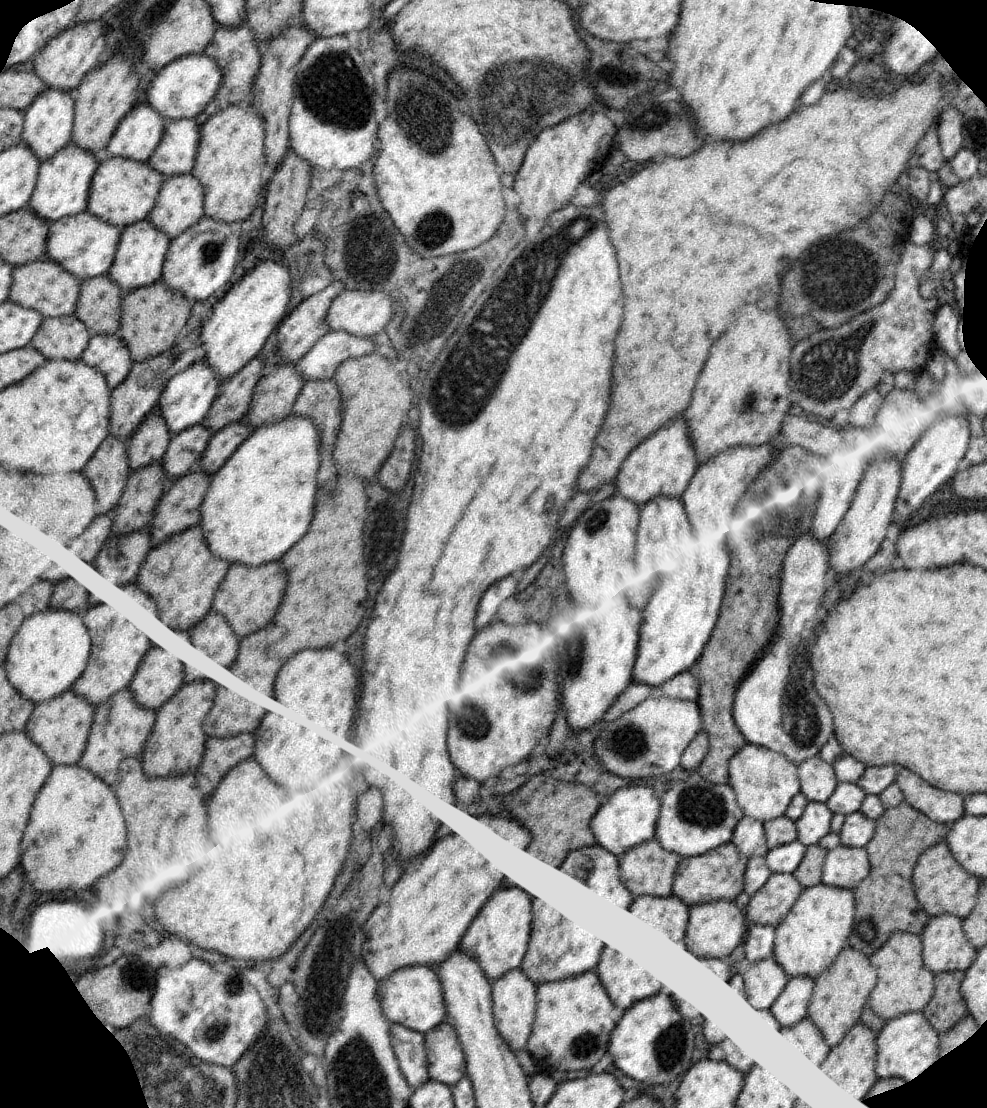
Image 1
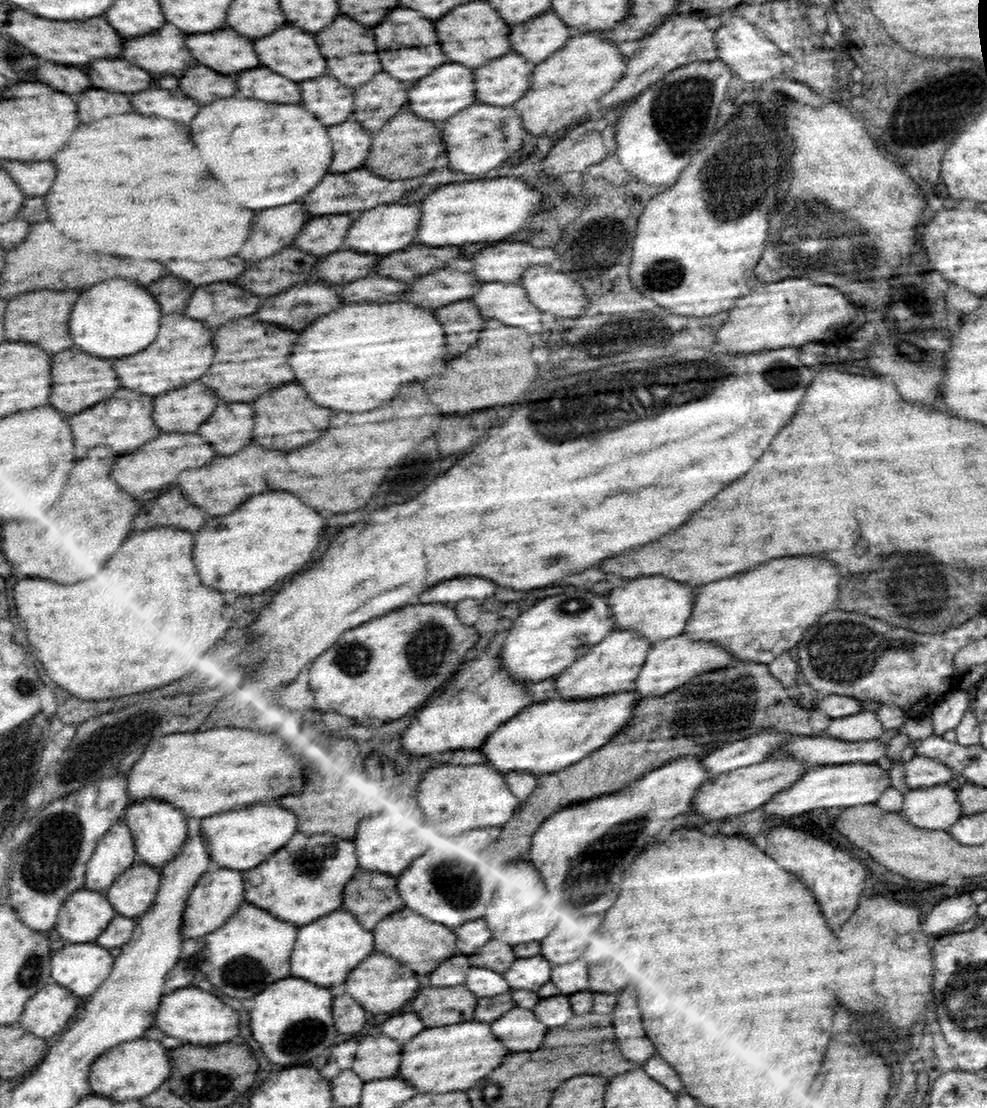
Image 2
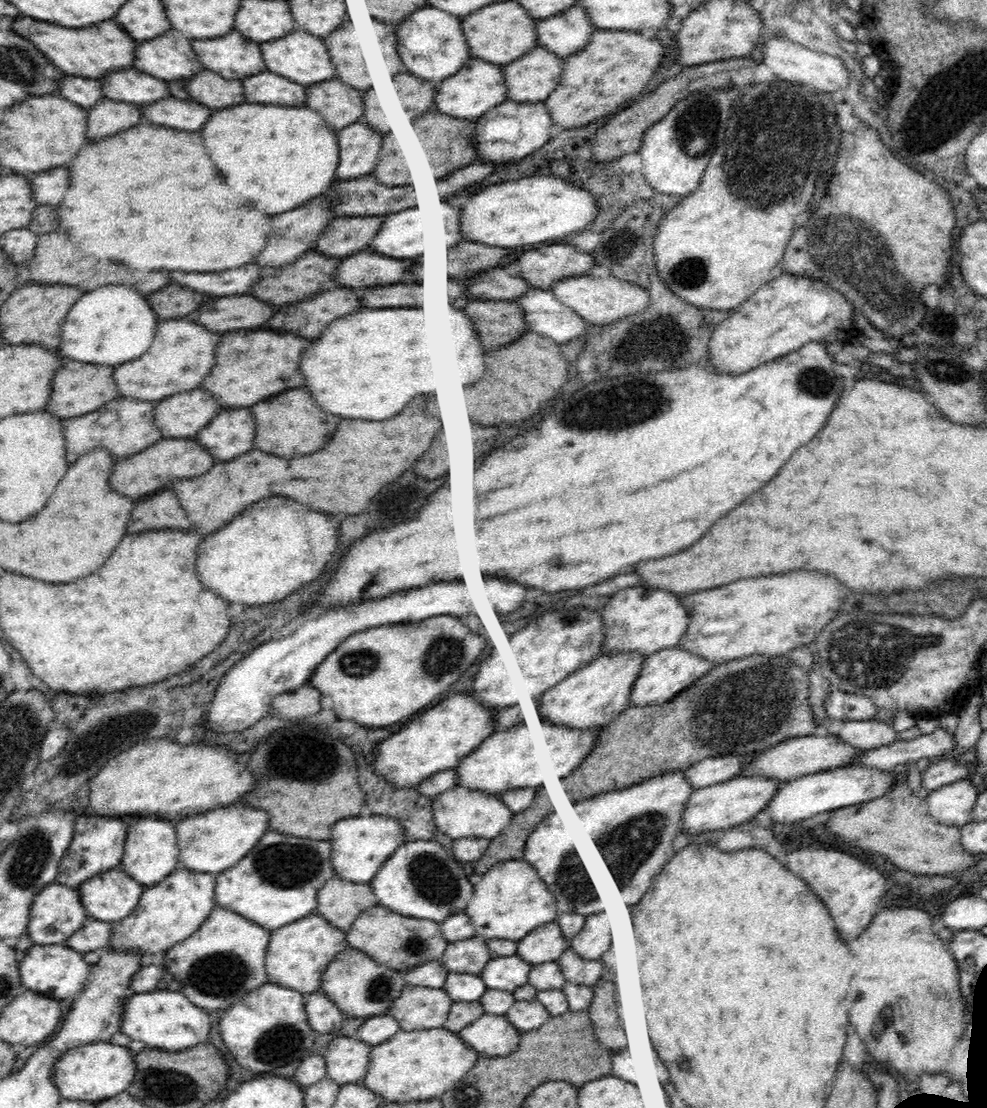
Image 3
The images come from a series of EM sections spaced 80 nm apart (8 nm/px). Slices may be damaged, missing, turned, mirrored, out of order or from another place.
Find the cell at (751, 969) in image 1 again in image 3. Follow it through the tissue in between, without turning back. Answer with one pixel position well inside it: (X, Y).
(345, 1059)

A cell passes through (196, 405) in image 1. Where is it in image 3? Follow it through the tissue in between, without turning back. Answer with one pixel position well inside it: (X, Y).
(414, 233)

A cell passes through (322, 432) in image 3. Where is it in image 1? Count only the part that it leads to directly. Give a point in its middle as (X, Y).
(249, 599)

